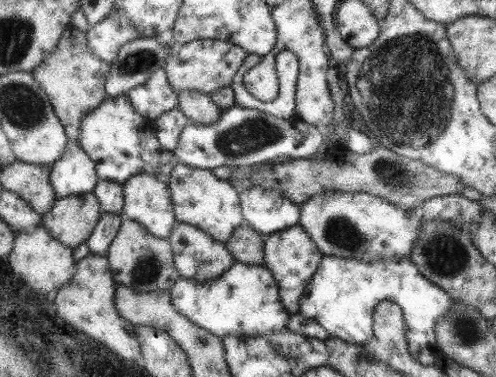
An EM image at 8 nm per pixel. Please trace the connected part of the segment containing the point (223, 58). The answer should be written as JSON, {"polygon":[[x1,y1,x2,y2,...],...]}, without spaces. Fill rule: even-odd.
{"polygon":[[195,39,177,47,164,64,169,86,176,95,183,91,199,91,211,96,222,87,228,87,244,63,247,51,232,41,219,39]]}

